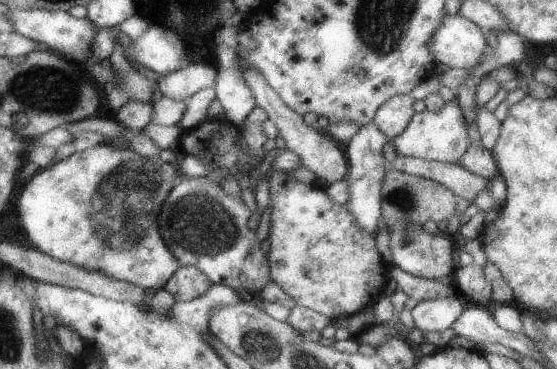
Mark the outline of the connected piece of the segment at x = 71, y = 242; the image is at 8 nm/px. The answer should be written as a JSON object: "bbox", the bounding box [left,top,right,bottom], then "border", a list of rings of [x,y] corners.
{"bbox":[16,145,180,290],"border":[[[93,145],[35,172],[16,199],[17,226],[28,246],[55,260],[127,281],[143,290],[158,289],[180,265],[162,241],[155,219],[164,197],[179,177],[176,163],[162,162],[159,157],[142,157],[130,148]]]}

